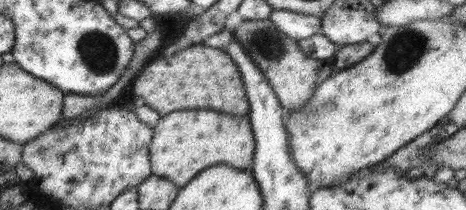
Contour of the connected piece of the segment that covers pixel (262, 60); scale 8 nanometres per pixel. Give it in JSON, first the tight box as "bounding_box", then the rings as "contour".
{"bounding_box":[229,18,335,111],"contour":[[[269,18],[256,19],[256,21],[234,19],[229,28],[234,38],[244,46],[252,61],[270,82],[270,86],[286,111],[294,110],[302,106],[304,102],[308,102],[316,86],[335,73],[332,59],[322,60],[308,57],[298,45],[298,41],[278,31]]]}

